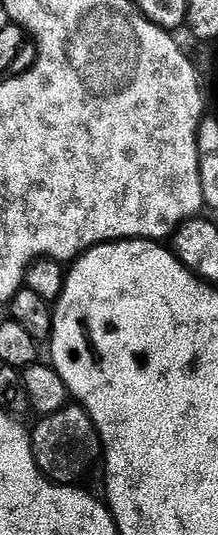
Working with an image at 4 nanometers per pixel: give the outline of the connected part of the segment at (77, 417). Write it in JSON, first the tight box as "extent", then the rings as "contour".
{"extent":[31,402,102,486],"contour":[[[70,402],[60,408],[55,414],[42,416],[36,421],[38,424],[31,428],[33,441],[33,457],[41,468],[41,473],[54,484],[73,486],[78,483],[80,476],[89,472],[93,463],[98,463],[102,455],[101,437],[97,434],[97,427],[87,414],[87,410],[76,402]]]}

